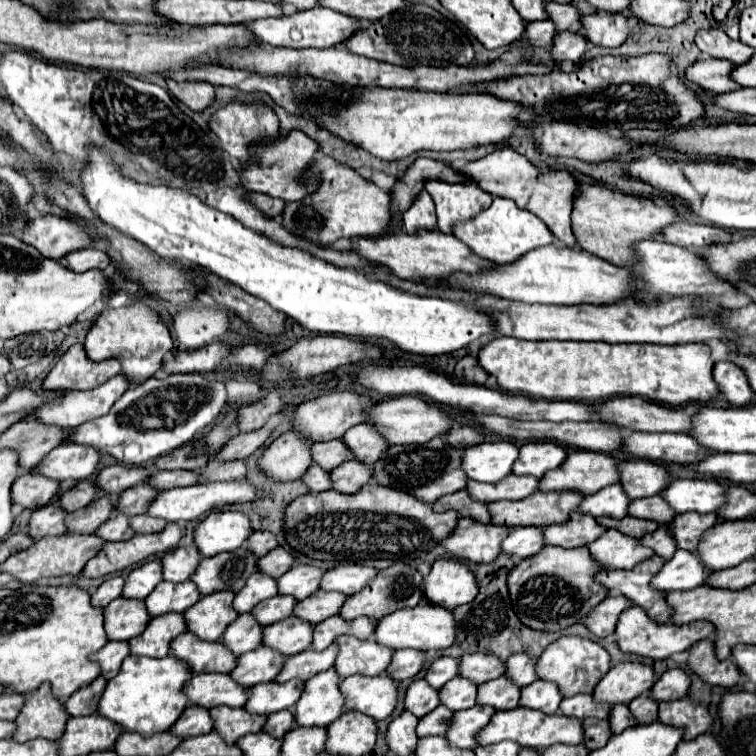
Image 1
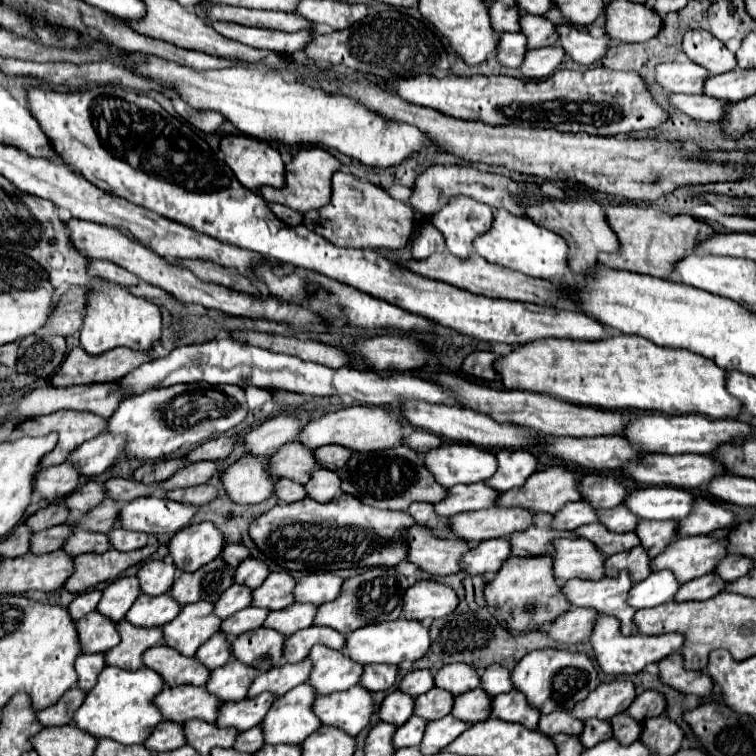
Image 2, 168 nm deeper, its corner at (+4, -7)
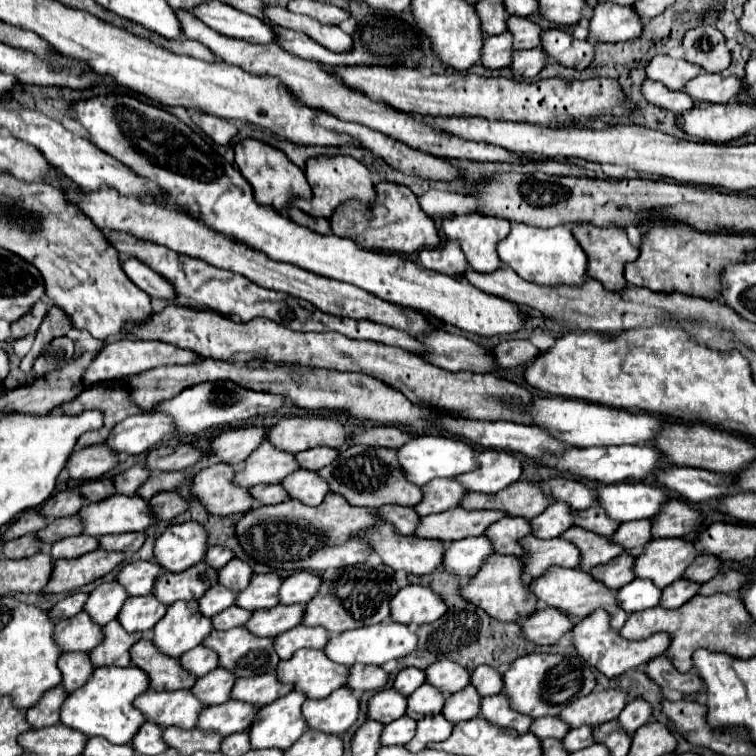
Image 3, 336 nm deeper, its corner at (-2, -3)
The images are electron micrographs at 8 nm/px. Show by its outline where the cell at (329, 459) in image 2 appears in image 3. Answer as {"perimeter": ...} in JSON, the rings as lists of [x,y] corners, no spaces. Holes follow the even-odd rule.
{"perimeter":[[[315,447],[301,453],[295,453],[295,459],[299,459],[299,467],[307,471],[319,471],[321,467],[329,465],[337,457],[337,451],[331,447]]]}

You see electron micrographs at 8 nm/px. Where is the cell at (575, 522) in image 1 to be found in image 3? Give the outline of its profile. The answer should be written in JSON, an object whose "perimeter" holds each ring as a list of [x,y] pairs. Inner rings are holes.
{"perimeter":[[[503,517],[485,531],[485,537],[491,539],[495,553],[513,557],[521,557],[525,553],[517,543],[525,535],[529,535],[529,521],[517,517]]]}

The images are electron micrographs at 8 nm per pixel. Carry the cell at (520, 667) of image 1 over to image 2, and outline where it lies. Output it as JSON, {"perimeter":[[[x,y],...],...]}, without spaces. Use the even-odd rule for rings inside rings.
{"perimeter":[[[491,665],[485,669],[485,673],[481,675],[481,687],[489,693],[489,695],[501,695],[501,693],[509,693],[513,689],[513,681],[511,681],[511,671],[501,667],[501,665]]]}

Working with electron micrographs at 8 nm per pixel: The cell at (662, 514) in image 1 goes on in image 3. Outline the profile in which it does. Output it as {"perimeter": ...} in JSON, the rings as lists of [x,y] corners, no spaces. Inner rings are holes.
{"perimeter":[[[591,505],[585,511],[575,511],[575,527],[583,527],[587,531],[595,531],[597,535],[611,537],[619,523],[613,523],[599,505]]]}

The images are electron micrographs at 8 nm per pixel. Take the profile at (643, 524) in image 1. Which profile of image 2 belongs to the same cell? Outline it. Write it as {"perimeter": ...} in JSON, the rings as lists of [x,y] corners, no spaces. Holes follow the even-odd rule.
{"perimeter":[[[591,523],[591,525],[579,527],[575,533],[585,539],[591,539],[605,555],[615,555],[615,553],[627,551],[627,549],[633,549],[641,543],[635,533],[613,533],[605,527],[601,527],[601,523]]]}

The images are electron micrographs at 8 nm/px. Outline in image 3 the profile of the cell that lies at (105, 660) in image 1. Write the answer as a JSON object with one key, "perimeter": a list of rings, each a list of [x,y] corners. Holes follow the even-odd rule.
{"perimeter":[[[63,653],[57,663],[61,675],[63,675],[63,689],[67,693],[79,689],[85,685],[85,681],[91,677],[91,659],[87,653]]]}

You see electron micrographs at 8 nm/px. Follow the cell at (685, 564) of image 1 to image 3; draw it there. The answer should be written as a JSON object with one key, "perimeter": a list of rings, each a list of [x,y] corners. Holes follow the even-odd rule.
{"perimeter":[[[633,579],[631,583],[617,589],[615,599],[625,613],[635,613],[655,607],[661,599],[661,589],[655,587],[649,579]]]}

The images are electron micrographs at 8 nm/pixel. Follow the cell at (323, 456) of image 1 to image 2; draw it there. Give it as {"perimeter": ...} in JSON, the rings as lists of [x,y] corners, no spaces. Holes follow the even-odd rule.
{"perimeter":[[[287,443],[269,459],[271,475],[287,477],[303,485],[309,481],[309,475],[317,467],[319,465],[315,451],[309,451],[309,447],[301,447],[301,443]]]}

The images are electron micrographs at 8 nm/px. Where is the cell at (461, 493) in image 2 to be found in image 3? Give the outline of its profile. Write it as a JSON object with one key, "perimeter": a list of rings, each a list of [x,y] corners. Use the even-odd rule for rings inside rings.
{"perimeter":[[[433,479],[431,483],[423,485],[423,503],[415,505],[419,517],[441,513],[459,505],[467,491],[455,479]]]}

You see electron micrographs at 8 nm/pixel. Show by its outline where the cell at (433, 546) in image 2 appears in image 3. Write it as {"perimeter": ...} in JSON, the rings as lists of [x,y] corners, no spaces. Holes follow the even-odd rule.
{"perimeter":[[[383,521],[371,527],[371,531],[363,531],[363,539],[371,543],[373,553],[377,553],[387,567],[415,575],[437,571],[445,551],[441,541],[399,535],[389,523]]]}

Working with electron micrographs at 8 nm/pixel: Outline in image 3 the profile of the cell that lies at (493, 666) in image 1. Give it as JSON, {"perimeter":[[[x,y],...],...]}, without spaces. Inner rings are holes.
{"perimeter":[[[437,661],[425,669],[425,683],[439,689],[443,695],[453,695],[469,685],[469,671],[451,661]]]}

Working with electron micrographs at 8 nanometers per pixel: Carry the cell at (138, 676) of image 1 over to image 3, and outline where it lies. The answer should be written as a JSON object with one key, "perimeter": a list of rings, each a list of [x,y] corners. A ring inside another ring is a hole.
{"perimeter":[[[99,667],[91,673],[91,679],[85,683],[85,687],[79,687],[79,691],[67,695],[59,723],[81,731],[85,737],[99,735],[115,745],[127,745],[145,723],[143,713],[133,707],[133,699],[147,689],[147,675],[139,667]]]}

